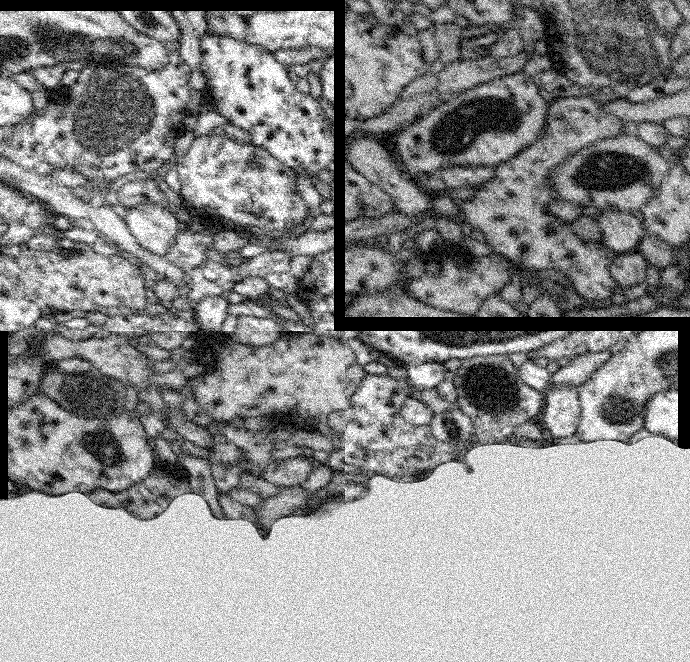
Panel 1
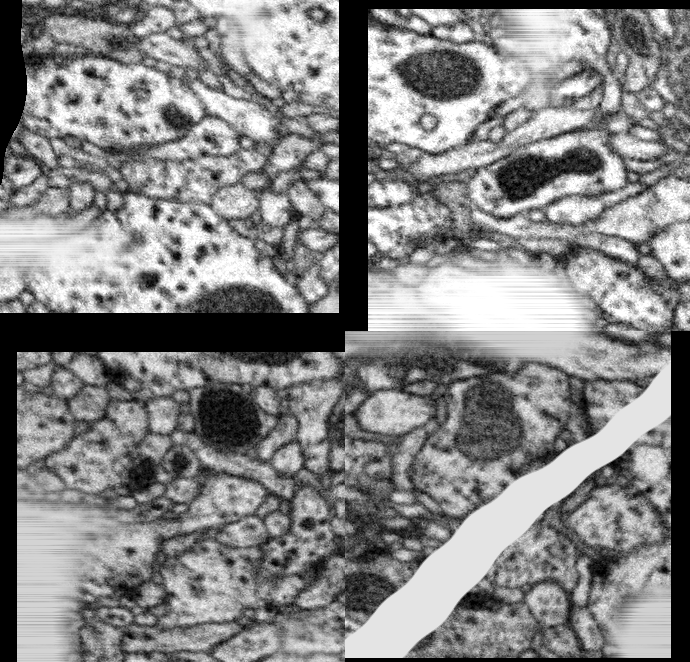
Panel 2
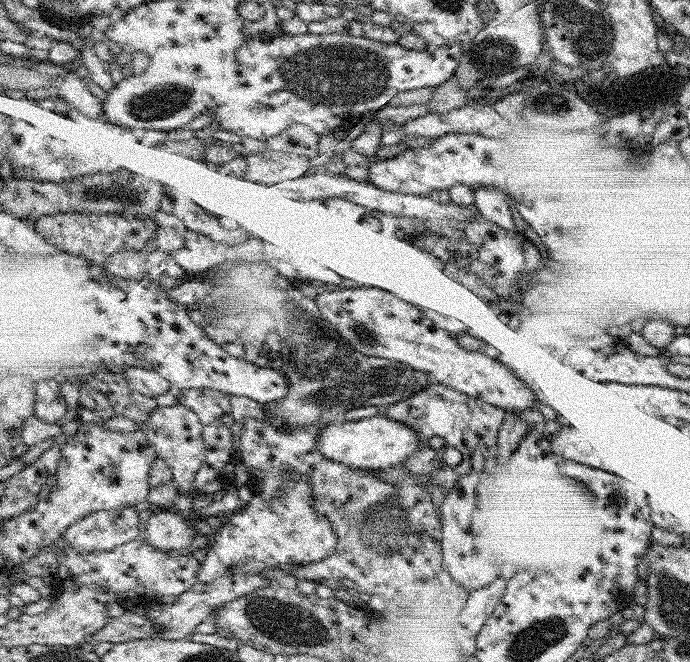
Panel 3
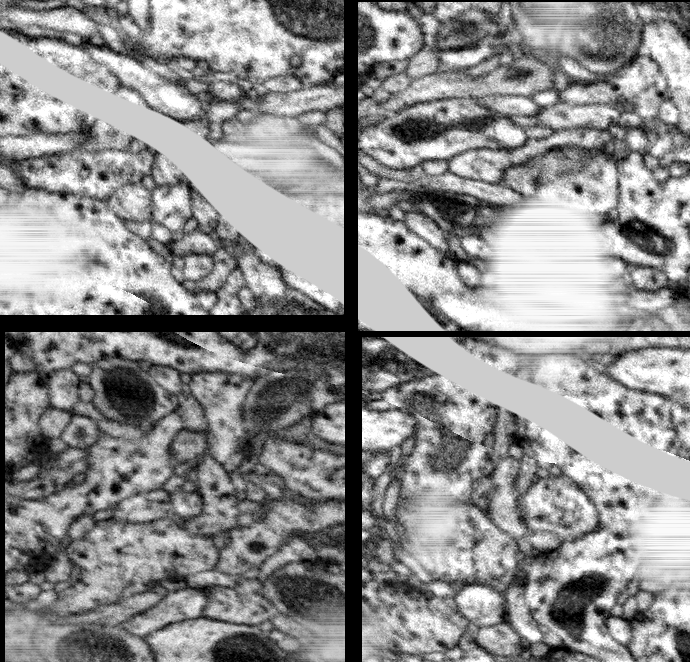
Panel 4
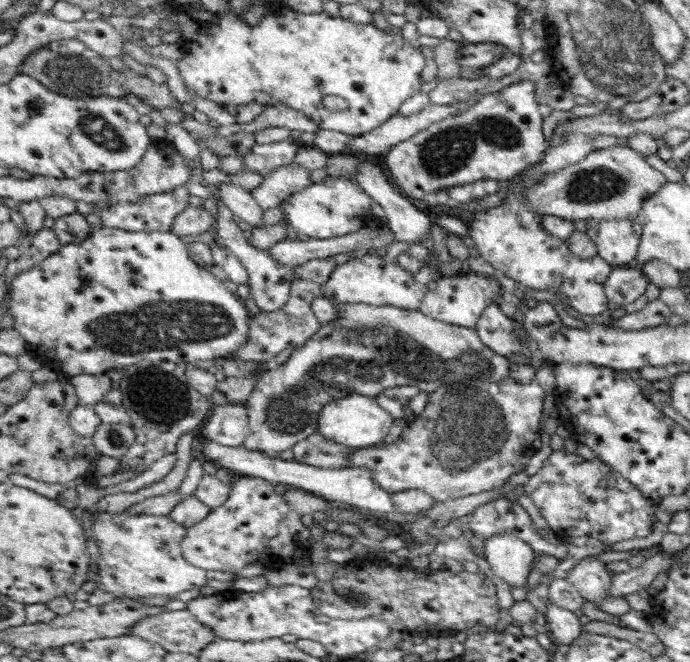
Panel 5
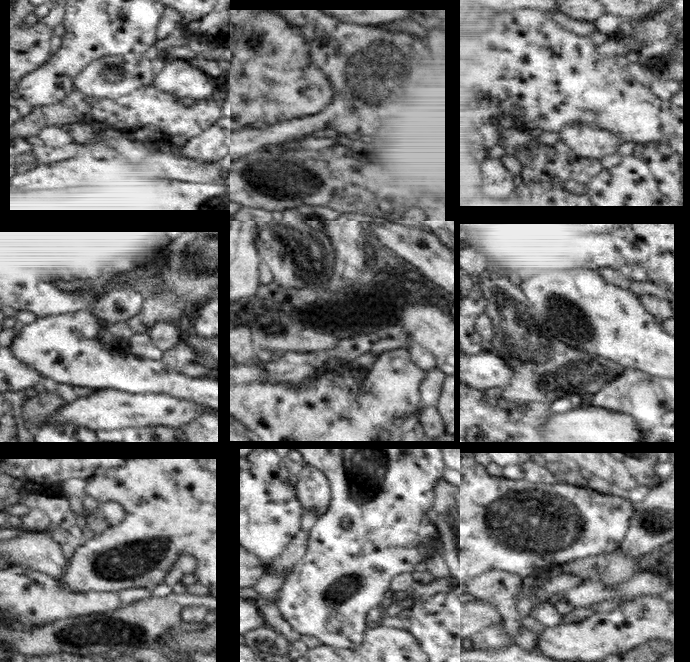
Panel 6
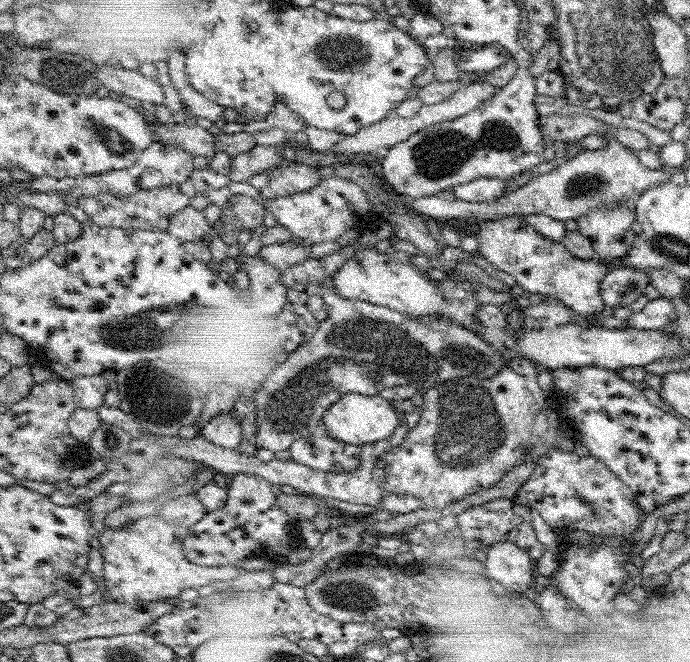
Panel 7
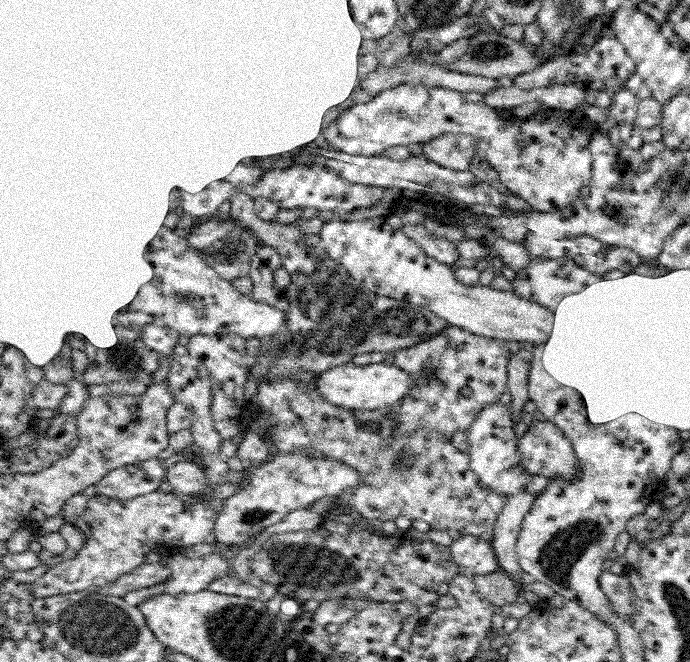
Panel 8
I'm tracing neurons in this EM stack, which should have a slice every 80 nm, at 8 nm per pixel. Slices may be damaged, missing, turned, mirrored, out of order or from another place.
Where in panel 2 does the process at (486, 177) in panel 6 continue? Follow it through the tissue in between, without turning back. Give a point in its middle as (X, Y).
(165, 414)

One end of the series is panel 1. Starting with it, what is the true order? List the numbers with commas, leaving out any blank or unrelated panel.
1, 5, 7, 2, 4, 8, 3, 6

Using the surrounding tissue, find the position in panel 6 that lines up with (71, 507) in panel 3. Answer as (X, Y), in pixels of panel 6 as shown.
(87, 56)

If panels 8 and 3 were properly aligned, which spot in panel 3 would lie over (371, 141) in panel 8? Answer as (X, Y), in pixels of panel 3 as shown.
(422, 183)

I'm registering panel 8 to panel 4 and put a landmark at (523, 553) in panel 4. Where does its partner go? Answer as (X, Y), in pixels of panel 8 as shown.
(514, 502)

